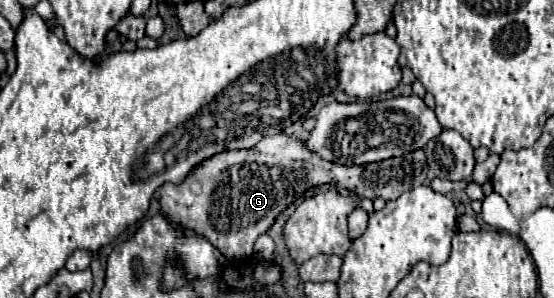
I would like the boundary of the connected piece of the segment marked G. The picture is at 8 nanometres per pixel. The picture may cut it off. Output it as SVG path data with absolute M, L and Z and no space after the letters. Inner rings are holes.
M276 134L260 140L260 144L250 150L220 152L204 160L204 164L196 166L190 172L184 184L164 184L160 188L160 206L168 220L194 228L206 240L218 244L218 250L224 256L242 260L252 256L256 238L260 234L266 234L276 218L316 184L346 188L360 198L374 200L382 196L384 200L396 200L402 192L412 190L416 184L422 186L426 172L428 164L422 150L410 152L406 158L398 156L362 166L342 166L320 158L294 136ZM194 184L198 186L198 192L192 190Z

